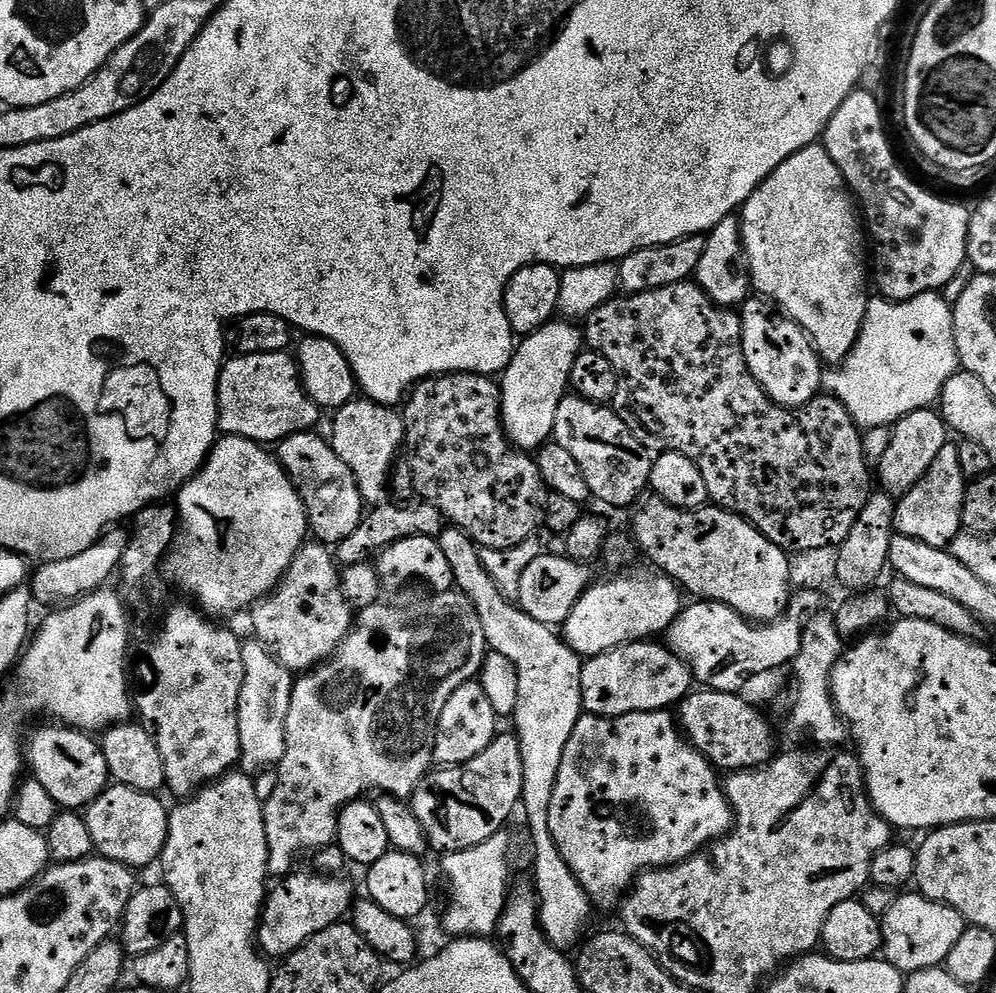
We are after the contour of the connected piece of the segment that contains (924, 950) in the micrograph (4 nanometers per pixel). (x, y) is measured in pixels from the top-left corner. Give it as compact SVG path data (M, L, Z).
M919 894L897 895L894 906L882 917L882 956L899 972L911 974L939 968L947 961L954 942L962 938L966 922L949 904L939 904Z

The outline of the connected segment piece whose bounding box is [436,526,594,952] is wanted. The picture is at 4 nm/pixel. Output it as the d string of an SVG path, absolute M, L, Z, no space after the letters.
M455 526L445 527L442 535L436 538L440 549L450 562L455 587L474 602L482 621L482 628L486 633L486 640L491 651L502 653L518 670L518 701L512 715L515 722L514 734L519 738L522 750L523 762L523 794L521 796L522 812L526 814L530 838L534 848L534 887L537 893L537 903L540 905L540 925L548 940L554 947L563 952L570 951L581 938L586 924L590 920L594 906L586 895L584 888L578 882L576 876L566 865L557 844L553 841L553 835L549 828L550 801L553 798L554 784L557 782L558 769L562 762L562 753L574 726L580 720L583 713L581 702L581 670L583 661L571 647L549 625L538 622L530 617L524 609L516 605L509 597L505 596L491 574L487 572L483 557L476 542L460 528Z

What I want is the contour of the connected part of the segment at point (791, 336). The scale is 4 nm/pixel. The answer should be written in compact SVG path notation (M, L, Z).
M764 298L745 300L740 321L744 361L766 395L773 402L792 409L814 399L822 388L822 361L812 337L787 316L774 310L773 305Z

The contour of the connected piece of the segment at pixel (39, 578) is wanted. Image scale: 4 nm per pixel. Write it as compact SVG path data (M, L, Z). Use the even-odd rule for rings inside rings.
M113 526L103 533L81 554L76 554L73 558L49 560L41 563L33 571L30 578L30 589L33 601L40 607L61 608L69 604L76 603L77 600L86 598L90 593L99 591L110 581L109 578L114 570L120 568L120 562L125 556L130 534L122 526Z

